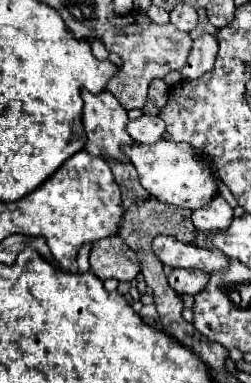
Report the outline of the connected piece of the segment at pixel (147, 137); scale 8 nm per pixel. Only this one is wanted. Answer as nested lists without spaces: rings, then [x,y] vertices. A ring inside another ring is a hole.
[[[142,114],[138,120],[128,122],[126,132],[138,142],[138,144],[154,144],[164,138],[166,124],[162,122],[160,116],[150,116]]]

